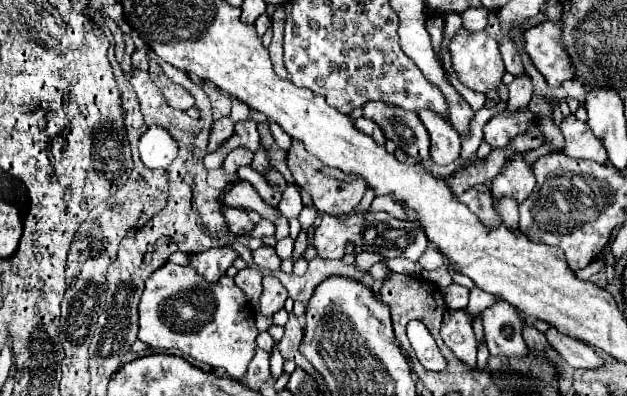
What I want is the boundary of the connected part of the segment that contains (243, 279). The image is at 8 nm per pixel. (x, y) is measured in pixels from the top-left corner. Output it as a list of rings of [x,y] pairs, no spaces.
[[[244,268],[244,270],[240,270],[236,274],[234,282],[246,294],[246,298],[248,298],[250,304],[258,302],[260,294],[262,294],[262,284],[260,284],[262,276],[260,276],[260,272],[256,268]]]

